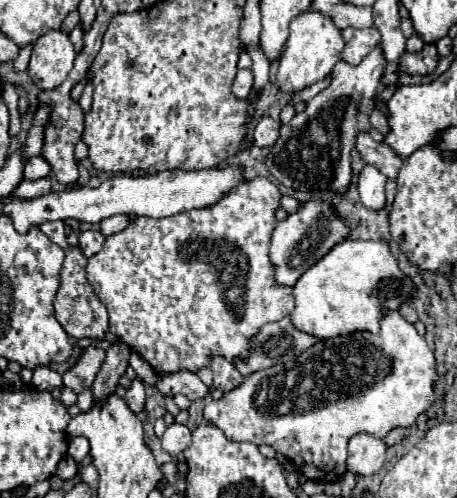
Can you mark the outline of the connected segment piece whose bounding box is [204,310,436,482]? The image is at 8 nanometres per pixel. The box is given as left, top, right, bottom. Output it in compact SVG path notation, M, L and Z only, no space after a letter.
M386 310L380 318L378 334L354 332L330 340L318 340L294 360L254 372L220 400L206 404L204 418L218 426L232 442L272 446L278 454L284 454L308 480L338 482L346 472L348 440L360 432L384 438L396 426L412 426L416 418L432 404L434 382L434 356L426 340L396 310Z

